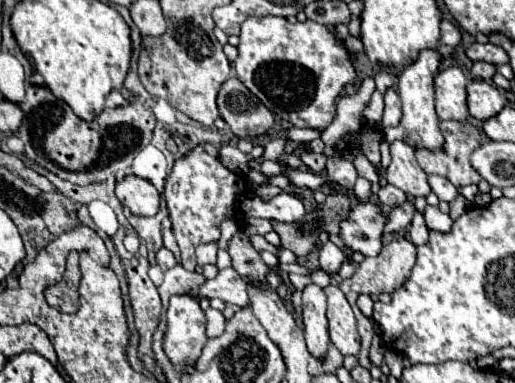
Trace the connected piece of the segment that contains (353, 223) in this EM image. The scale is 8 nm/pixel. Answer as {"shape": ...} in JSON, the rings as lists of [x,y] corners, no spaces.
{"shape":[[[362,201],[350,211],[350,217],[342,223],[340,237],[352,251],[362,253],[364,257],[376,257],[382,249],[384,223],[386,215],[380,211],[378,203]]]}

